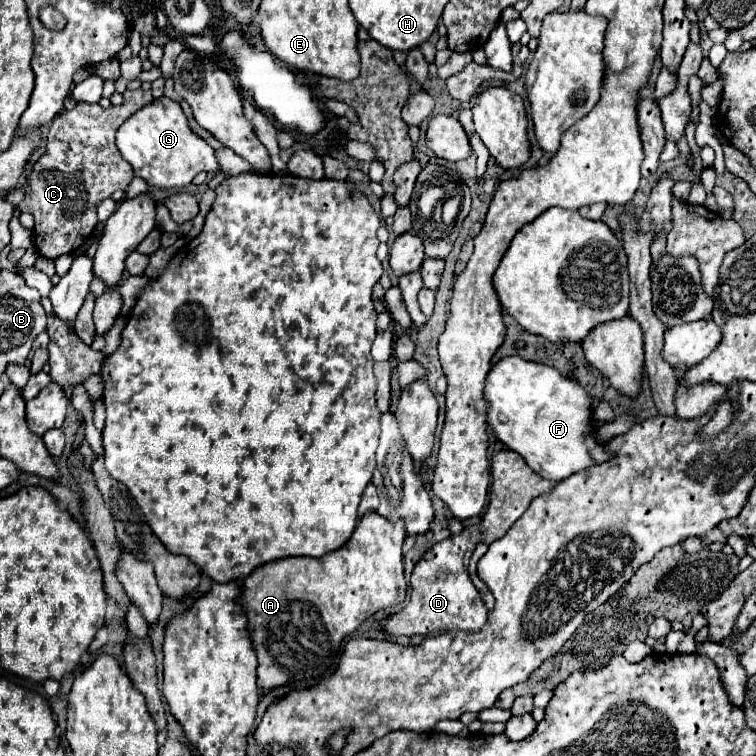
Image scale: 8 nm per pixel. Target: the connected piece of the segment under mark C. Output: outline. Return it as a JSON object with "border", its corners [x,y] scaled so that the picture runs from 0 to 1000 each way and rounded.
{"border":[[[167,118],[164,136],[135,144],[132,139],[103,136],[93,147],[82,147],[63,173],[61,202],[45,216],[40,229],[40,253],[24,271],[26,279],[45,284],[45,324],[53,337],[74,343],[106,329],[122,311],[130,287],[127,274],[153,250],[167,250],[177,237],[175,221],[159,205],[151,176],[156,168],[190,139],[204,134],[198,120]]]}

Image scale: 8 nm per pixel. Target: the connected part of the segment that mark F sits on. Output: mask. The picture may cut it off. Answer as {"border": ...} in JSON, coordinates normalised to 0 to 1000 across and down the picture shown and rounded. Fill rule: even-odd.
{"border":[[[683,470],[667,472],[646,493],[640,520],[643,520],[643,528],[648,533],[646,560],[653,567],[656,578],[667,589],[672,589],[672,594],[688,599],[693,604],[693,610],[704,618],[704,623],[712,626],[714,631],[738,639],[767,620],[775,620],[780,615],[788,615],[788,612],[807,607],[802,589],[796,589],[786,578],[783,525],[775,520],[775,515],[770,509],[746,499],[738,488],[717,483],[717,480],[706,480],[706,478],[693,478]]]}

